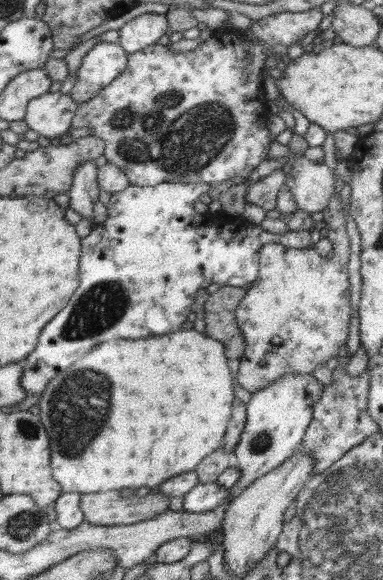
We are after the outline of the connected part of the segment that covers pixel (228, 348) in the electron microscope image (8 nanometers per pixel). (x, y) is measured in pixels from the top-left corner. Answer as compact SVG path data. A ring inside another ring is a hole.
M221 286L216 293L209 296L204 305L204 334L224 344L224 354L228 359L241 359L244 355L246 342L235 311L247 293L248 288Z

